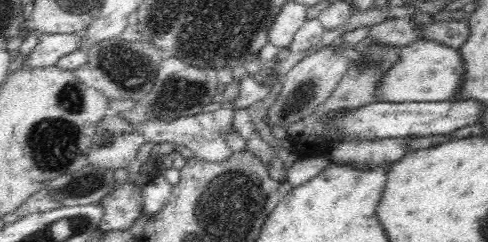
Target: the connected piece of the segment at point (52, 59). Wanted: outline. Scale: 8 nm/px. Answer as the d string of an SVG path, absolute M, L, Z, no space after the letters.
M85 30L74 33L45 34L40 32L39 43L33 51L29 53L23 65L31 67L48 67L54 65L62 55L79 48L79 43L83 40Z

